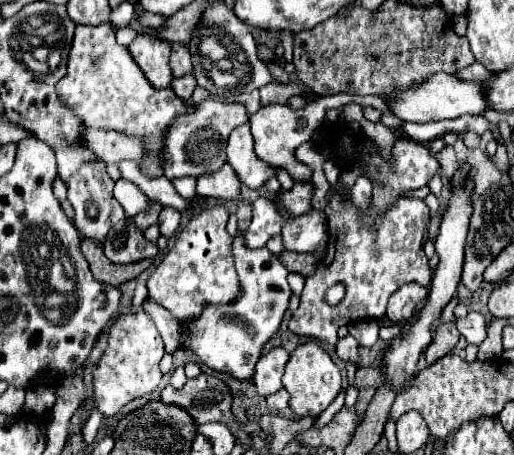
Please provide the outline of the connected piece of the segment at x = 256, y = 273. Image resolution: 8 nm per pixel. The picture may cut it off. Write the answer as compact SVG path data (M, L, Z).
M242 235L234 237L232 255L236 263L236 273L240 277L242 293L238 299L226 305L208 303L196 319L182 323L182 351L192 351L210 369L230 373L236 379L250 379L254 367L262 355L262 347L278 331L282 317L288 309L292 297L288 285L288 269L270 255L266 247L250 249Z

